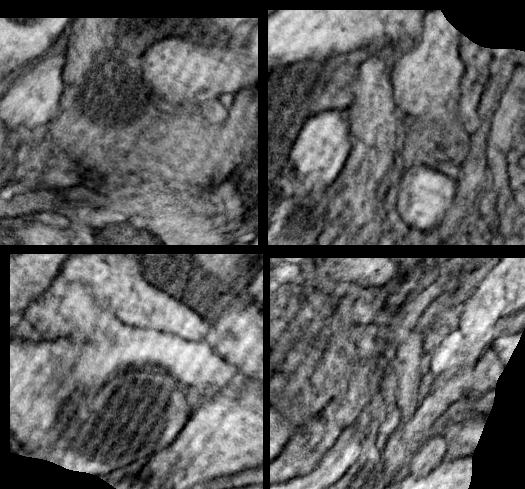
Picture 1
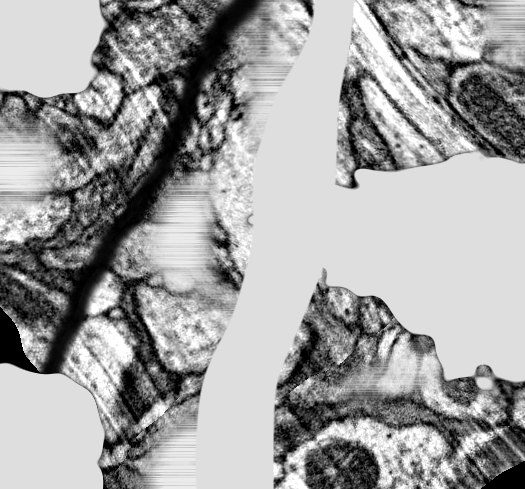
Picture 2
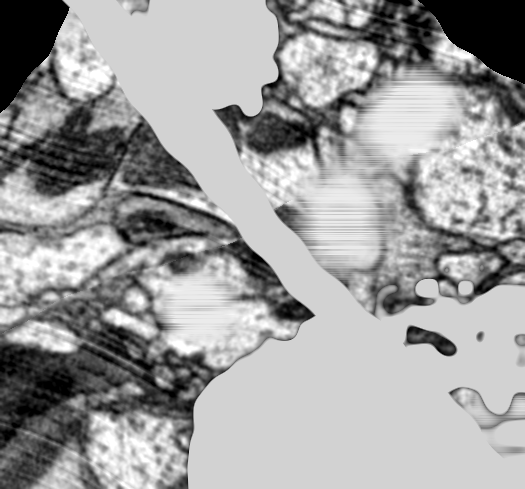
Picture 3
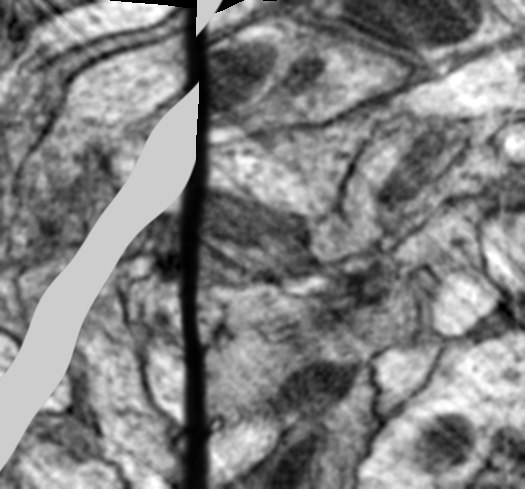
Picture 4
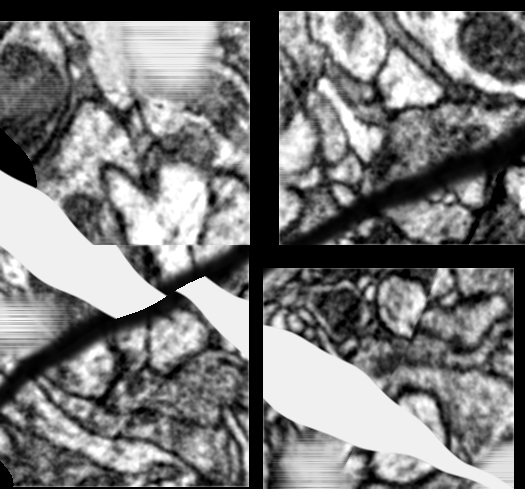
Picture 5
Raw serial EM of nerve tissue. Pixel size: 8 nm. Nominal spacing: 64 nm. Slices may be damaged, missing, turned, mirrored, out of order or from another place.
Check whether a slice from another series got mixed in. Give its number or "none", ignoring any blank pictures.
3

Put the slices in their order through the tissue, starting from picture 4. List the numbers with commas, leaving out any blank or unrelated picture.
4, 1, 5, 2

